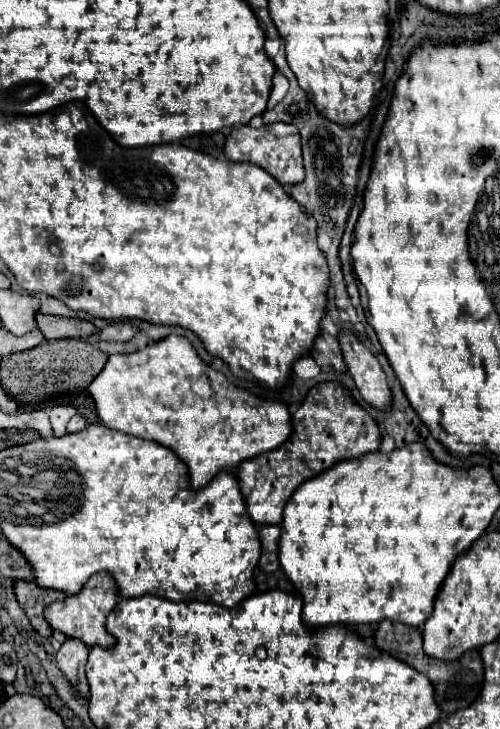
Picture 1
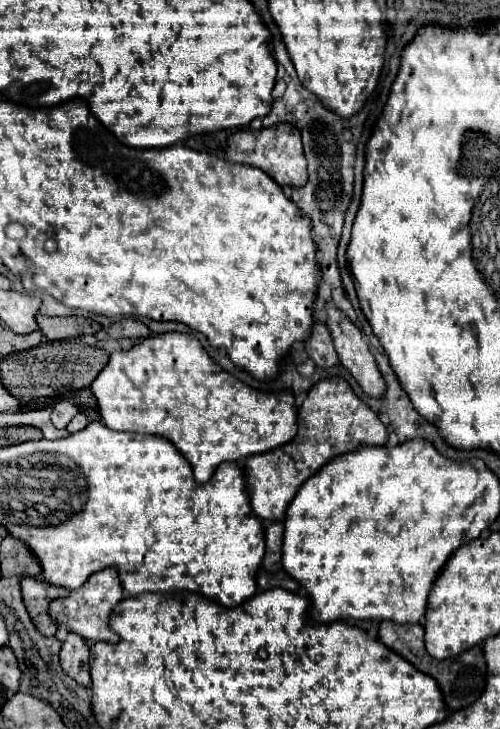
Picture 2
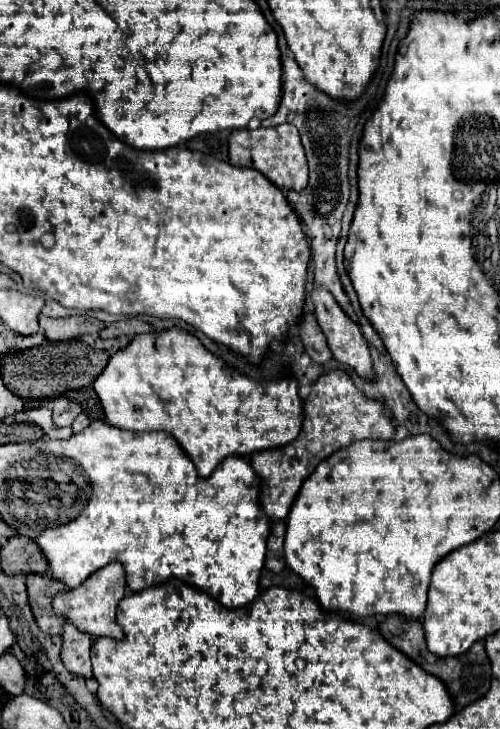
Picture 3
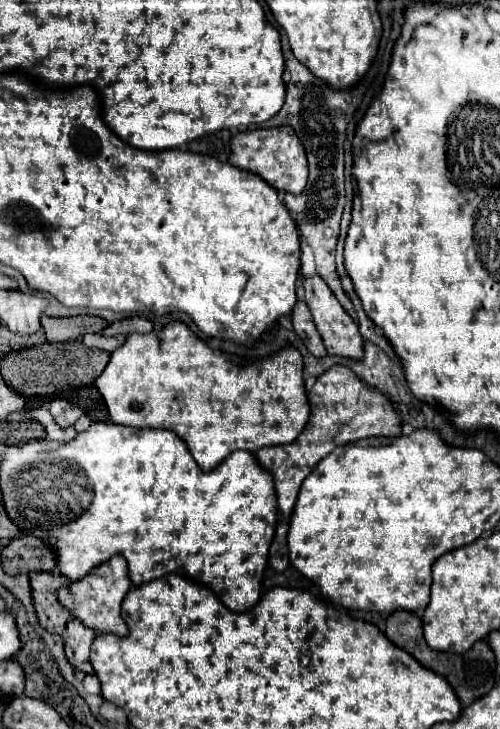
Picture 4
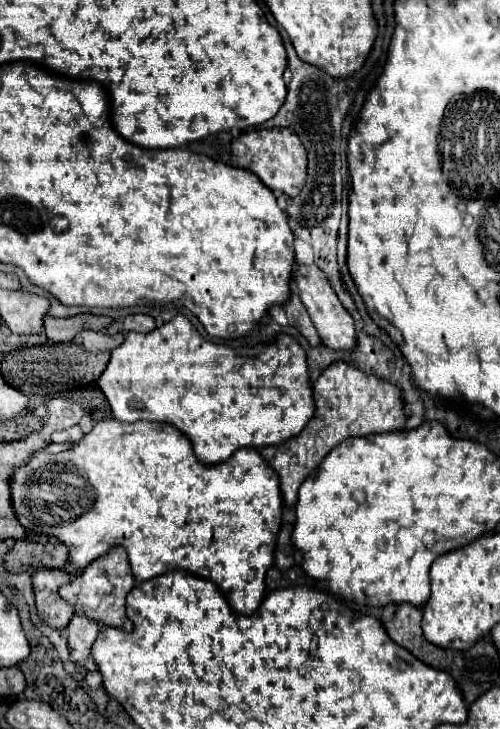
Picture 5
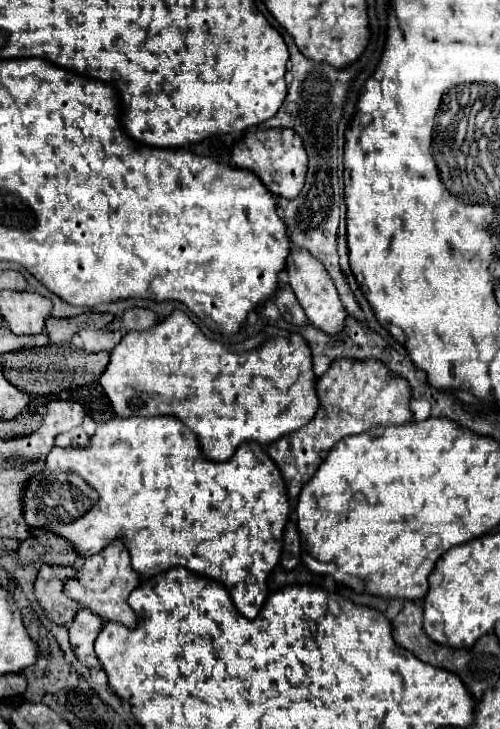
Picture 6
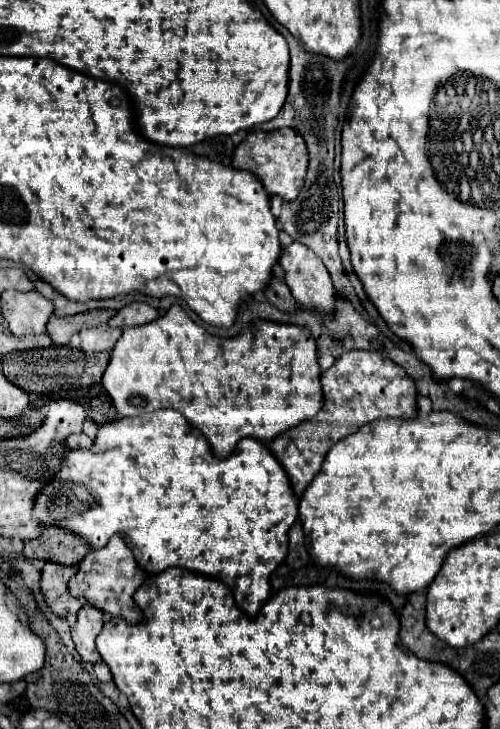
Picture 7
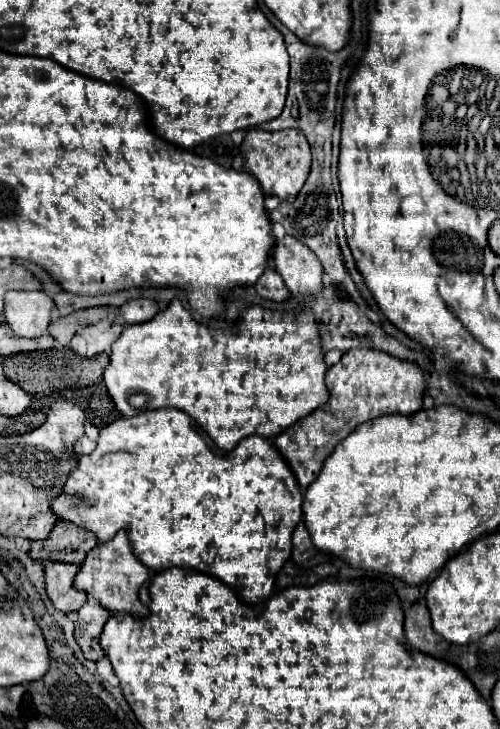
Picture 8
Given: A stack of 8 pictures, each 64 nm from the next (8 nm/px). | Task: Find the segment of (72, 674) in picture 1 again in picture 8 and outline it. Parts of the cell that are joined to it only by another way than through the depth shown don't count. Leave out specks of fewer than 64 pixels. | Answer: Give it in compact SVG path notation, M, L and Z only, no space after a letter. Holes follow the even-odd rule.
M88 598L86 604L78 610L74 638L76 638L86 660L98 662L104 658L104 652L100 650L98 638L100 638L102 626L106 624L108 618L110 618L110 612L104 610L102 606L98 606L96 600L92 600L92 598Z

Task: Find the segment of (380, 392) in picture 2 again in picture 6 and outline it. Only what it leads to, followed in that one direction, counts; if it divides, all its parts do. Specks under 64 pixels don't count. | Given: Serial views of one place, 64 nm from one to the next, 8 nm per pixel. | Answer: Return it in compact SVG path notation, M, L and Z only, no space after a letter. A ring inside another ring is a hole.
M292 250L290 256L288 256L288 276L290 276L290 286L300 302L300 306L304 308L308 320L318 328L322 330L324 334L332 336L332 338L338 338L346 326L346 318L348 318L348 312L346 308L342 306L336 290L334 290L334 284L330 282L330 276L326 274L324 266L320 262L316 262L316 258L312 254L304 254L304 252L298 252L298 250Z

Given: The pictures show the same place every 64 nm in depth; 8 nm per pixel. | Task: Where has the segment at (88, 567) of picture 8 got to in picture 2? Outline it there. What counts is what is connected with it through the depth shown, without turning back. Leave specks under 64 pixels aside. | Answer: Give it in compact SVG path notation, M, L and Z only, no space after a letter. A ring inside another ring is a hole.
M106 568L100 570L96 574L92 574L88 578L86 584L82 584L78 590L72 590L70 596L60 598L60 600L52 600L48 614L50 618L54 618L54 622L58 626L66 626L68 632L74 632L78 636L82 636L88 642L118 642L118 634L114 634L108 626L108 618L116 606L118 600L122 600L124 590L120 586L120 578L118 578L118 570L116 568Z

